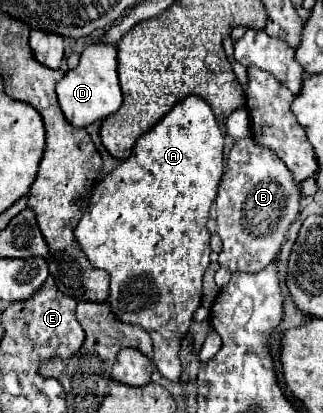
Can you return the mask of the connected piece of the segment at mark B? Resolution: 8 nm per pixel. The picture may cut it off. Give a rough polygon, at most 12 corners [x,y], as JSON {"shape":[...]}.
{"shape":[[236,141],[216,197],[220,267],[278,257],[302,193],[274,151]]}

